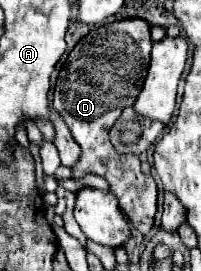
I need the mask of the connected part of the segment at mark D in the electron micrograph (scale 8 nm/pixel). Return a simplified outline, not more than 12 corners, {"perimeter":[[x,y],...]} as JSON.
{"perimeter":[[144,19],[76,43],[54,109],[82,149],[72,179],[104,177],[142,235],[156,181],[108,131],[148,71]]}

